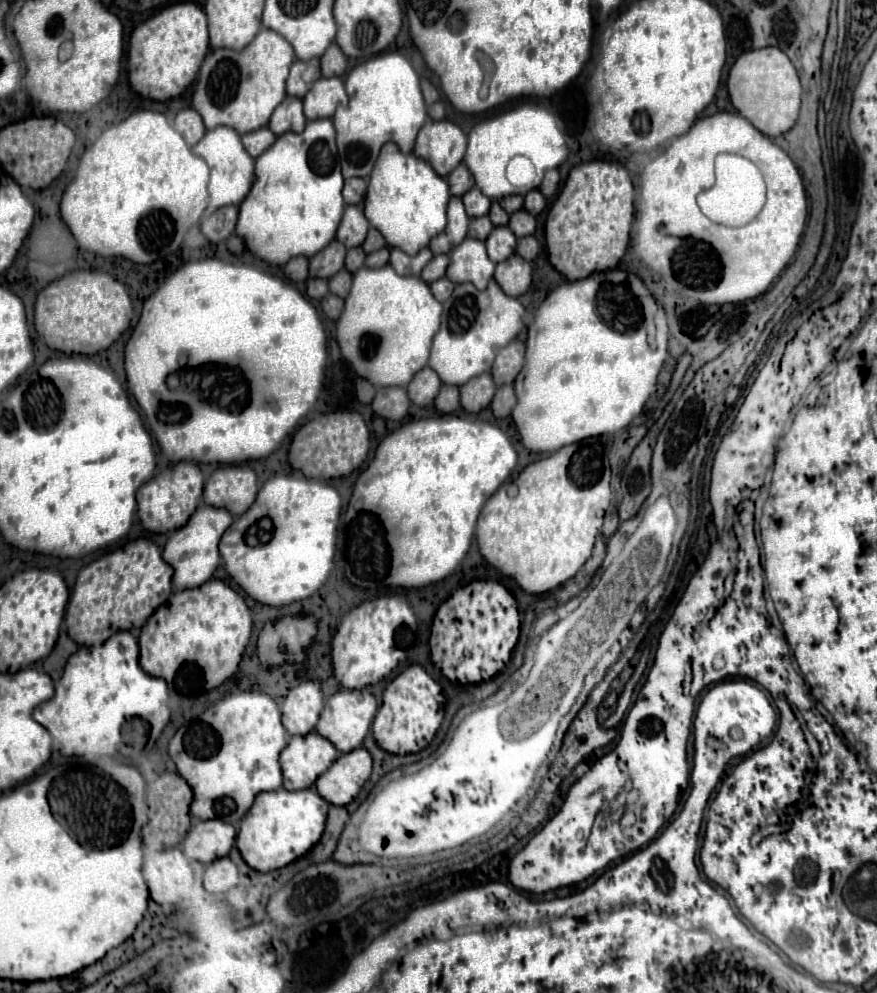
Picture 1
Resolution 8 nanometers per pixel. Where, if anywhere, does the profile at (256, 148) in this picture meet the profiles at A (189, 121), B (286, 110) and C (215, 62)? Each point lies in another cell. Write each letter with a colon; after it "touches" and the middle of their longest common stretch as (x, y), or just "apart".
A: apart
B: touches (272, 131)
C: touches (254, 130)

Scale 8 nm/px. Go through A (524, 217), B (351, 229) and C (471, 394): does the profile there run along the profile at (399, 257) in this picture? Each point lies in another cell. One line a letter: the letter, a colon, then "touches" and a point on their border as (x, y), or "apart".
A: apart
B: apart
C: apart

